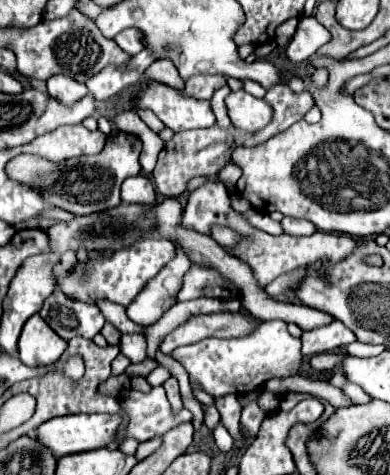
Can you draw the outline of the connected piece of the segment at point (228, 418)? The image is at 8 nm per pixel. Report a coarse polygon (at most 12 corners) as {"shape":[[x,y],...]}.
{"shape":[[237,396],[215,400],[221,422],[235,438],[235,446],[245,442],[239,428],[241,406]]}

